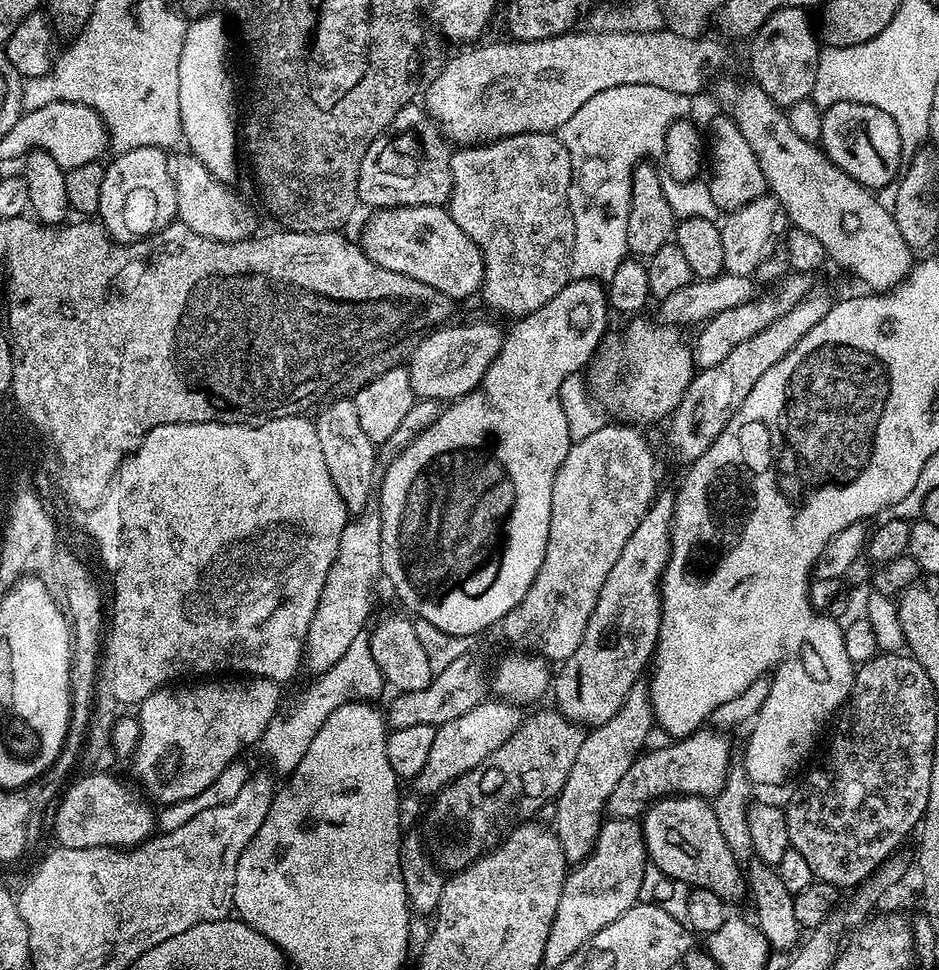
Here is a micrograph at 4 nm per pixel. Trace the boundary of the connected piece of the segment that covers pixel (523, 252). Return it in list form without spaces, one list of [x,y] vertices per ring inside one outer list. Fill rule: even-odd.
[[[523,132],[517,136],[503,136],[500,140],[491,141],[487,146],[464,146],[453,156],[450,156],[452,170],[452,192],[448,196],[447,210],[458,222],[458,230],[478,246],[478,250],[484,259],[484,282],[482,285],[482,297],[496,312],[504,316],[519,318],[546,306],[550,298],[554,298],[570,282],[570,261],[572,258],[572,243],[574,242],[574,218],[570,214],[570,202],[568,191],[572,185],[572,163],[566,146],[560,141],[559,135],[550,132]]]

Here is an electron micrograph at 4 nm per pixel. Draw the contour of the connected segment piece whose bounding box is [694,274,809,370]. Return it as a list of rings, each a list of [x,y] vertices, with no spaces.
[[[791,274],[780,284],[780,289],[773,296],[757,295],[748,301],[747,304],[734,306],[733,309],[722,310],[711,320],[707,321],[699,329],[700,334],[694,343],[694,364],[697,369],[703,370],[710,366],[718,366],[738,342],[746,342],[746,338],[754,338],[762,330],[766,330],[779,316],[786,314],[795,304],[800,303],[809,295],[808,280],[809,277],[804,274]]]

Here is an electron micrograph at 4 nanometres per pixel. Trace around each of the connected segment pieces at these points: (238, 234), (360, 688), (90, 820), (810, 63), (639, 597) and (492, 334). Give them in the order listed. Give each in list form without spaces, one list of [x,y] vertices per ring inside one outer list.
[[[183,155],[177,162],[175,159],[173,169],[173,180],[178,198],[177,219],[188,228],[192,228],[194,232],[212,240],[228,243],[241,241],[246,233],[244,233],[244,226],[238,214],[236,200],[227,190],[229,187],[214,179],[196,156]]]
[[[360,635],[350,642],[350,650],[334,662],[326,671],[315,677],[316,680],[296,701],[289,712],[281,711],[268,723],[268,729],[258,741],[258,748],[268,755],[268,760],[283,774],[291,774],[296,771],[298,763],[305,757],[310,743],[318,734],[322,726],[328,720],[332,711],[340,704],[349,702],[372,702],[377,698],[386,681],[378,662],[374,660],[374,654],[370,650],[370,642],[367,635]]]
[[[97,771],[96,776],[84,776],[77,784],[69,783],[67,785],[68,793],[64,797],[59,797],[60,805],[56,808],[56,841],[55,843],[61,848],[134,848],[137,844],[144,843],[145,840],[149,839],[153,835],[154,829],[157,827],[157,817],[154,812],[147,808],[140,800],[132,800],[132,796],[119,784],[118,781],[113,777],[114,775],[107,772]]]
[[[783,8],[770,18],[751,37],[752,76],[751,79],[773,102],[787,110],[793,104],[809,99],[814,90],[816,63],[822,47],[817,29],[807,11],[802,8]]]
[[[660,490],[652,497],[652,505],[646,510],[642,522],[638,522],[638,530],[630,534],[630,542],[622,546],[618,562],[614,562],[610,574],[606,574],[606,582],[602,582],[602,590],[590,614],[586,634],[582,634],[582,642],[578,642],[574,654],[570,654],[570,658],[559,665],[560,673],[557,676],[555,673],[555,707],[574,724],[594,729],[600,724],[610,722],[610,718],[618,714],[622,702],[626,702],[630,690],[641,679],[640,675],[643,672],[645,675],[653,659],[656,639],[660,633],[660,578],[664,575],[668,556],[672,553],[672,519],[675,505],[676,498],[671,491]]]
[[[476,322],[474,324],[445,326],[433,329],[432,334],[424,337],[413,348],[409,360],[406,361],[411,389],[414,390],[417,399],[452,402],[461,396],[468,395],[473,389],[479,387],[490,366],[490,362],[497,357],[498,350],[504,344],[505,335],[503,329],[500,330],[494,324]]]

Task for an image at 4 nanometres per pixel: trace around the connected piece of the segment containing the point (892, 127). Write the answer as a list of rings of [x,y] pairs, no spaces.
[[[838,102],[823,109],[822,118],[823,116],[824,121],[820,124],[820,136],[824,139],[822,147],[842,171],[850,174],[850,178],[869,190],[877,190],[876,188],[886,187],[888,183],[891,185],[901,175],[900,155],[903,154],[905,145],[900,139],[894,118],[890,118],[888,112],[869,104]]]

